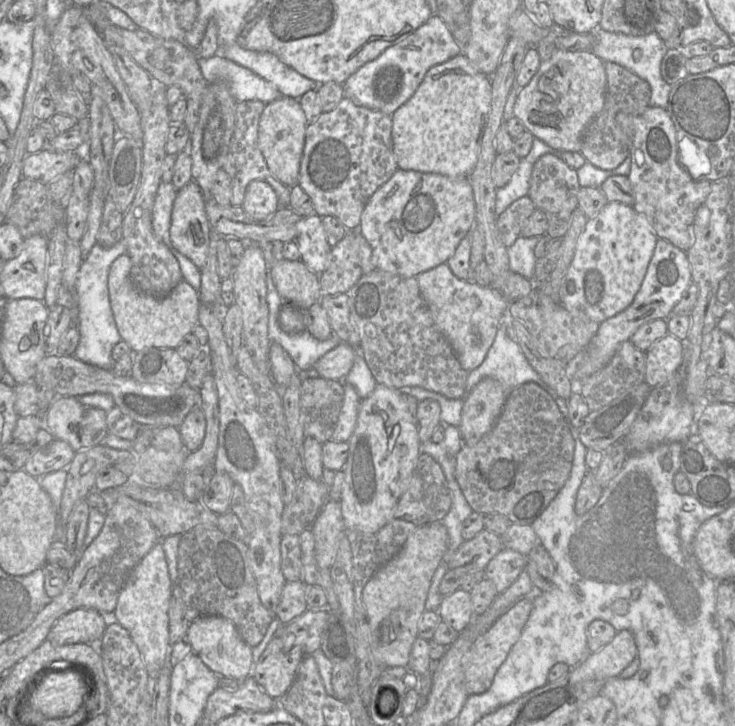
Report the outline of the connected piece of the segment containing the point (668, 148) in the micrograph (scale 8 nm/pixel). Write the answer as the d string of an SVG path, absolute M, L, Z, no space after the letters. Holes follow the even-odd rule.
M649 106L640 115L619 112L616 122L631 141L628 179L634 192L634 210L647 219L658 238L686 252L693 244L696 210L710 194L712 182L692 178L680 163L676 128L666 108ZM636 150L644 155L642 166L635 160Z

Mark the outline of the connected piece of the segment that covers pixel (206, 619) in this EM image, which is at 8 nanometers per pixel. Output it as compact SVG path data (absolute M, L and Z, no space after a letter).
M200 616L190 623L187 636L192 650L215 674L245 679L252 664L252 648L247 645L233 623L220 616Z

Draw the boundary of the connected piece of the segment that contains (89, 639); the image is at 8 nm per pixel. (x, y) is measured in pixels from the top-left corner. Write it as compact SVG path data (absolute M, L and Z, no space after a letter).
M78 608L59 618L50 629L47 640L55 645L97 644L106 627L117 622L114 615L103 615L92 608Z

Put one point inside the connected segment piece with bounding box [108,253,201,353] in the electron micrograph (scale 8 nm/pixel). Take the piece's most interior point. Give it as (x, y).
(143, 321)

